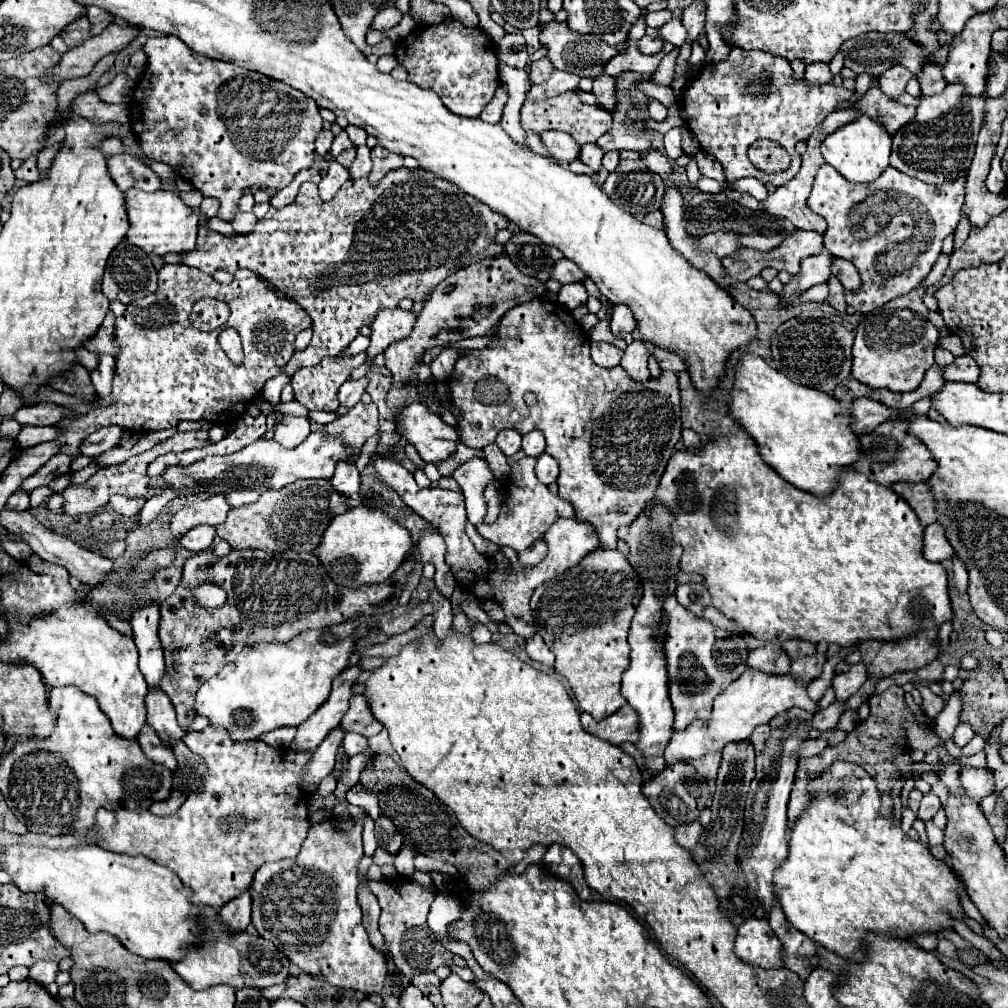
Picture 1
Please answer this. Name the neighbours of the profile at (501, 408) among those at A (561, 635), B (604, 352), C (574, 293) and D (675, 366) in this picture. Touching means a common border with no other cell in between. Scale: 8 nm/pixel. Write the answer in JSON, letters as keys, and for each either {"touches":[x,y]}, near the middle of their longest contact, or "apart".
{"A":{"touches":[607,548]},"B":{"touches":[596,363]},"C":{"touches":[563,306]},"D":{"touches":[670,371]}}

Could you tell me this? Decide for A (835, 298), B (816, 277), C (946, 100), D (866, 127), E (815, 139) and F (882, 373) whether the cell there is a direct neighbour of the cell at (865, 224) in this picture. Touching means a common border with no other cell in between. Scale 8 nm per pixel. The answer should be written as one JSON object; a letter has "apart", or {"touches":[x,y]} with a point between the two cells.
{"A":{"touches":[845,297]},"B":{"touches":[828,251]},"C":{"touches":[924,181]},"D":{"touches":[849,179]},"E":{"touches":[809,195]},"F":{"touches":[892,299]}}

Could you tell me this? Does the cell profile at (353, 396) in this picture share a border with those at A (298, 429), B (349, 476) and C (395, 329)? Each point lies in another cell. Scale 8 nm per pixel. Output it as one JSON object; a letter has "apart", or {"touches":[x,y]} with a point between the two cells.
{"A":"apart","B":"apart","C":{"touches":[358,378]}}

